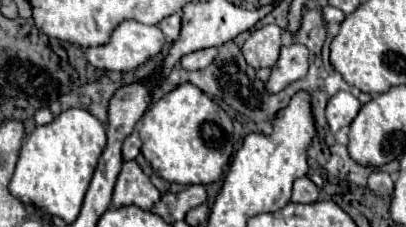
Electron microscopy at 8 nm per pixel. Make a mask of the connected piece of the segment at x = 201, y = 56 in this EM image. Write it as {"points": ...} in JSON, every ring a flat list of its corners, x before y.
{"points":[[204,48,204,50,196,50,192,54,186,54,180,60,180,66,186,70,200,70,206,68,214,58,218,56,218,48]]}

